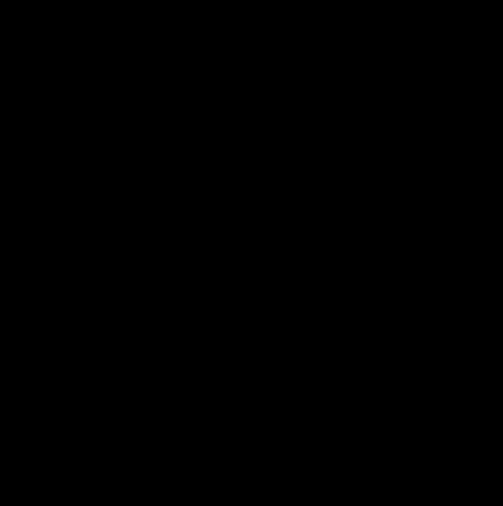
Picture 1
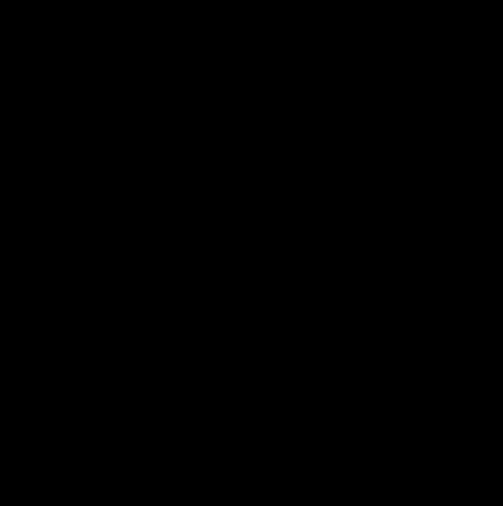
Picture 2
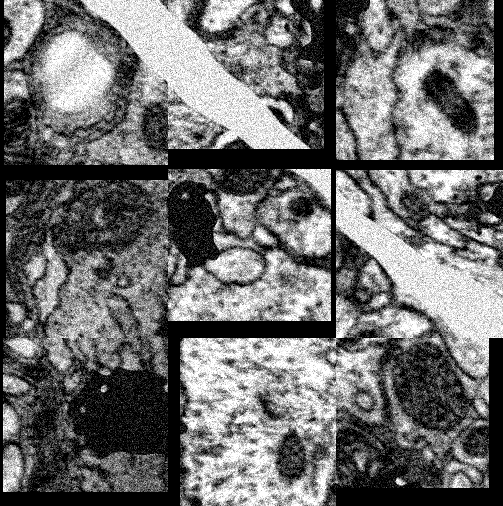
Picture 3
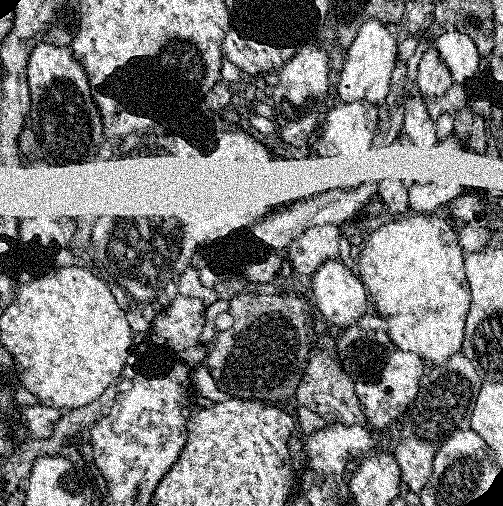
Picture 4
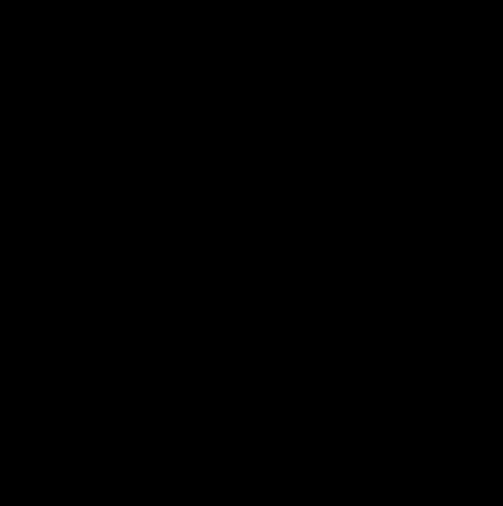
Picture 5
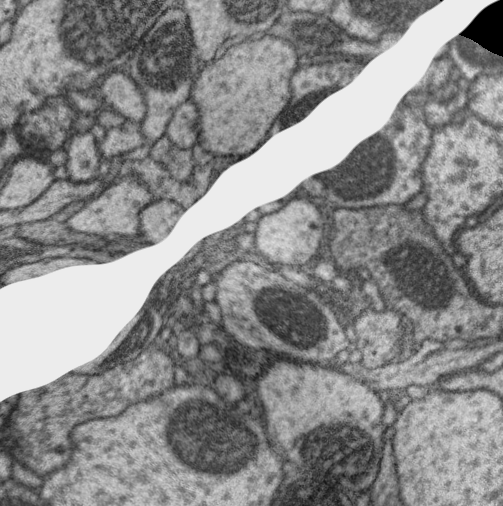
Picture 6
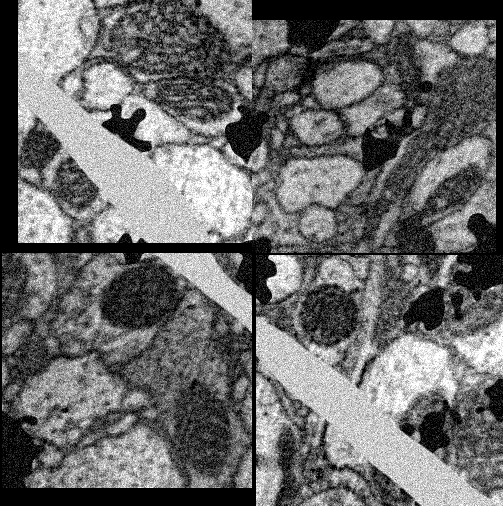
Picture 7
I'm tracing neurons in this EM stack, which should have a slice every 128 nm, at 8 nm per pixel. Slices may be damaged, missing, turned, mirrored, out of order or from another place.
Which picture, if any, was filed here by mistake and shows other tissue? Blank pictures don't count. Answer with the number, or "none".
3

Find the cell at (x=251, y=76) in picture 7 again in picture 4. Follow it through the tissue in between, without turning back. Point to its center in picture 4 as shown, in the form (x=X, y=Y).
(x=426, y=198)

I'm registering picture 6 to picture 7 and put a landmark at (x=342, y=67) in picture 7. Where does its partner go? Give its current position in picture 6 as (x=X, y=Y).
(x=17, y=170)

